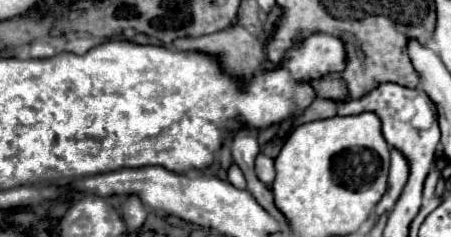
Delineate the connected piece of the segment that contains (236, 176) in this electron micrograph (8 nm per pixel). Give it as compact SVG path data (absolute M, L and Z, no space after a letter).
M235 163L229 167L227 177L229 177L229 183L235 185L237 189L243 189L243 187L245 187L245 175L243 175L243 171L241 171Z

